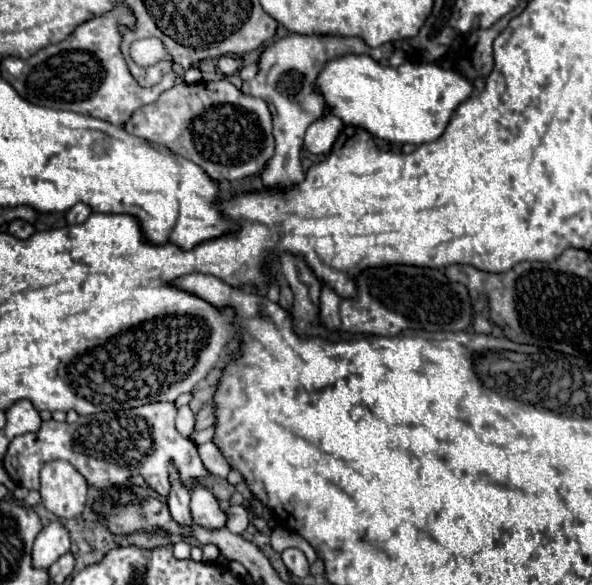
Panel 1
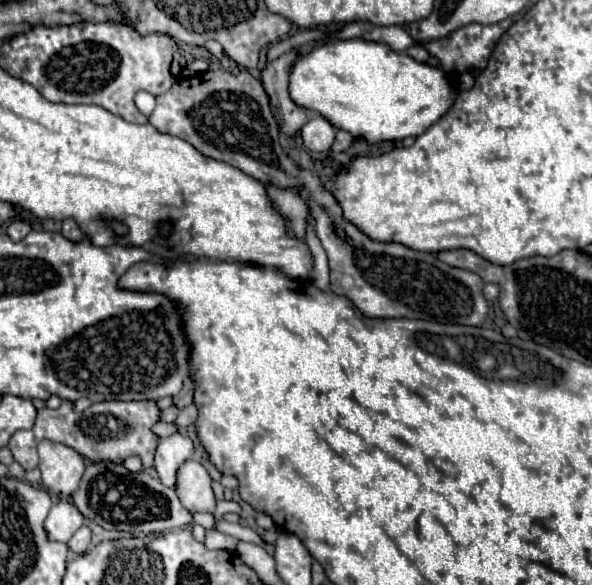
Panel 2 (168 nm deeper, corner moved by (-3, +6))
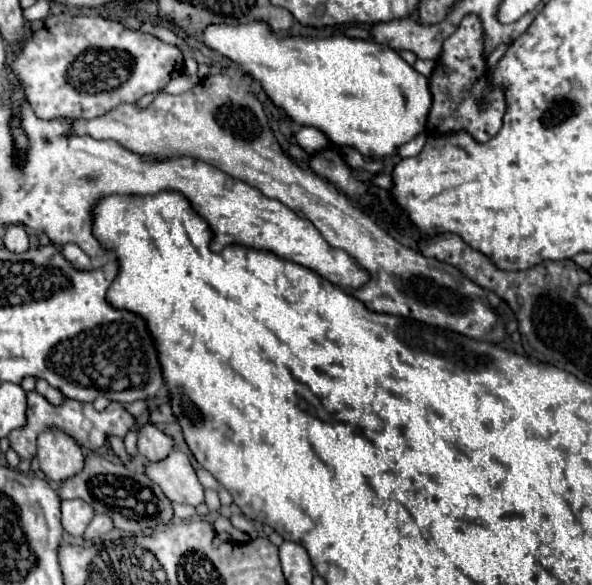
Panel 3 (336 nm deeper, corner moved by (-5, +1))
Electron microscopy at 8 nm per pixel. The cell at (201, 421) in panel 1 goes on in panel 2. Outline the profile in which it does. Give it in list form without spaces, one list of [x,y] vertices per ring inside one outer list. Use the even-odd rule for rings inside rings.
[[[194,404],[184,406],[184,408],[180,408],[180,414],[178,414],[178,418],[176,418],[176,424],[178,424],[178,426],[190,426],[190,424],[196,422],[196,414],[198,414],[198,410],[196,410]]]

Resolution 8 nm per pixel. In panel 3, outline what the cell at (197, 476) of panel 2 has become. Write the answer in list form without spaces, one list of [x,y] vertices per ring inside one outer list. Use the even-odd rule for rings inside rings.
[[[178,449],[160,463],[148,463],[146,475],[160,485],[164,495],[168,495],[168,499],[174,503],[186,503],[194,507],[204,503],[204,487],[198,481],[190,459]]]

